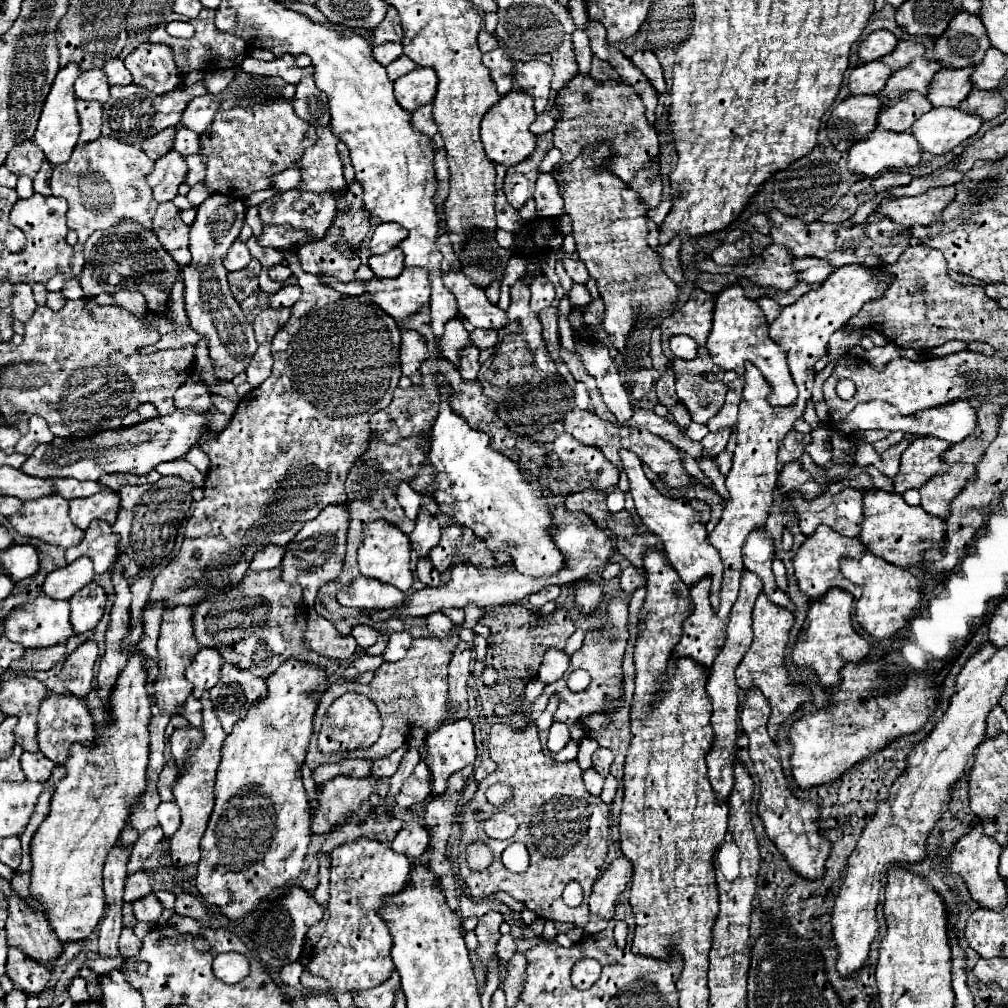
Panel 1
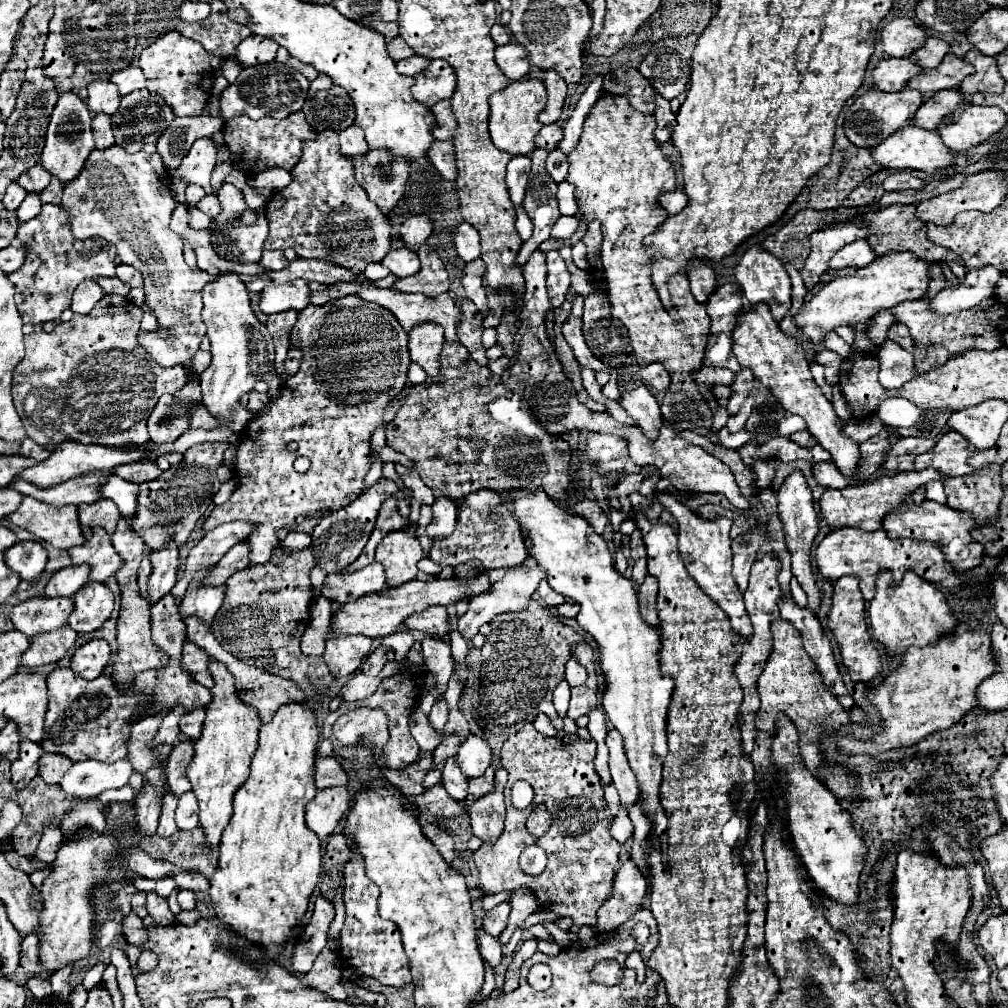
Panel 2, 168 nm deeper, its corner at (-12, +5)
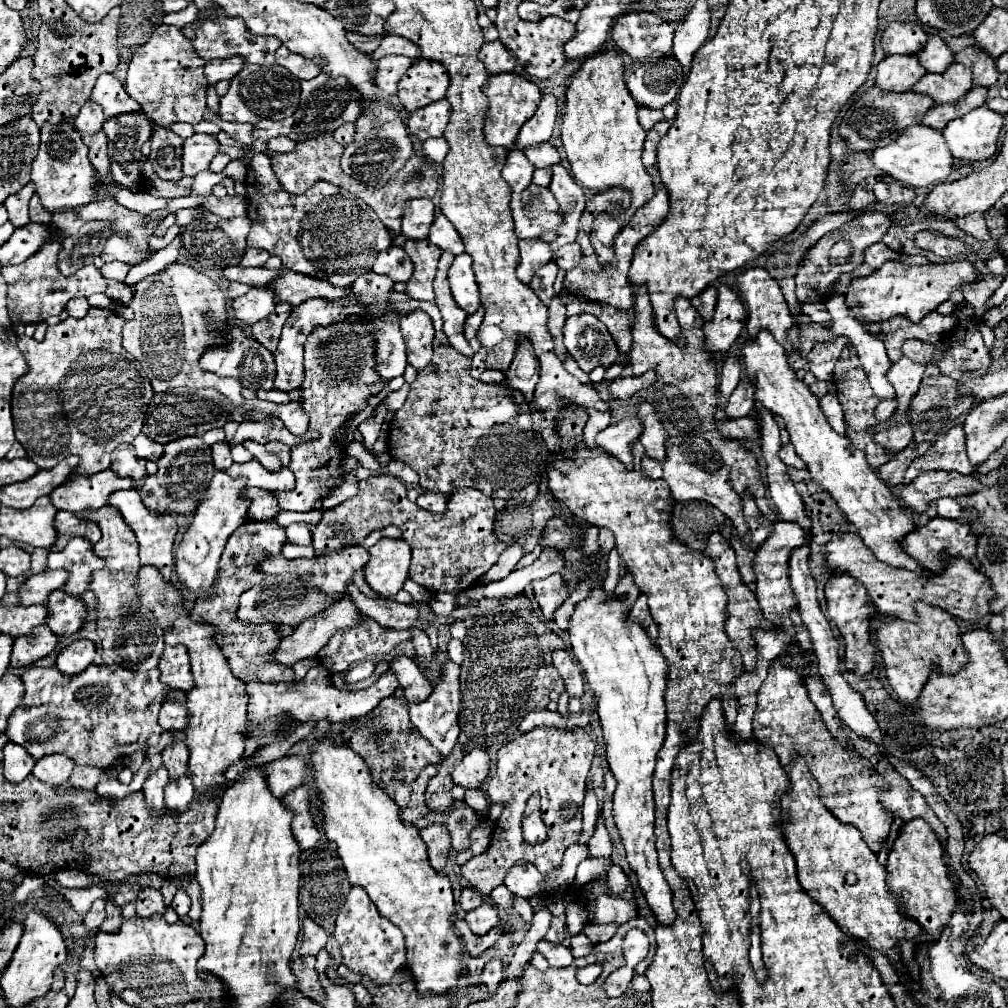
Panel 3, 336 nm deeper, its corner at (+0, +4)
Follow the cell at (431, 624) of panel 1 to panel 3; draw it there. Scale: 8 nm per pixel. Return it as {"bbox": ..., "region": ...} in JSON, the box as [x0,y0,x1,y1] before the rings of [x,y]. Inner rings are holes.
{"bbox":[346,582,418,630],"region":[[[354,582],[346,588],[348,596],[354,598],[354,604],[358,604],[358,610],[370,618],[374,618],[384,628],[392,630],[410,630],[418,624],[418,610],[410,604],[400,604],[394,600],[380,600],[380,598],[368,598],[364,596]]]}

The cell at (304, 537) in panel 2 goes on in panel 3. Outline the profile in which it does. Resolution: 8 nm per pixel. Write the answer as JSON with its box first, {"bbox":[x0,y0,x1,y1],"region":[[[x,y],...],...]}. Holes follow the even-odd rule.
{"bbox":[286,524,312,546],"region":[[[290,524],[286,528],[286,536],[292,544],[312,546],[312,528],[308,524]]]}

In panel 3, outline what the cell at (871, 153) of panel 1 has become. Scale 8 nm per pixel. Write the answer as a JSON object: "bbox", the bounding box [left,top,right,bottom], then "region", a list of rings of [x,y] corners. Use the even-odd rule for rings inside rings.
{"bbox":[872,124,954,186],"region":[[[912,124],[910,128],[906,128],[906,132],[902,132],[902,136],[898,140],[894,140],[888,146],[876,148],[872,152],[872,160],[882,172],[886,172],[892,178],[896,178],[904,184],[910,184],[910,186],[930,186],[934,182],[944,182],[954,166],[954,156],[950,152],[942,132],[932,130],[924,124]]]}

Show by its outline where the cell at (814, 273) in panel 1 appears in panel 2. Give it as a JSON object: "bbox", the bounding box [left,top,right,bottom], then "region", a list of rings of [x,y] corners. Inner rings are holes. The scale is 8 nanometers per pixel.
{"bbox":[830,241,876,269],"region":[[[854,241],[842,247],[832,259],[830,269],[844,269],[844,267],[864,267],[876,259],[874,251],[868,247],[866,241]]]}

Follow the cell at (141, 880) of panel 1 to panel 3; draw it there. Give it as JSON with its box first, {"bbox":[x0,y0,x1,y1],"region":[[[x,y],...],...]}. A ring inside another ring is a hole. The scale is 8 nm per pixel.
{"bbox":[82,900,106,930],"region":[[[96,900],[92,904],[92,908],[88,910],[88,914],[82,918],[82,924],[86,926],[86,930],[96,930],[102,924],[102,920],[106,918],[104,904],[106,904],[106,900]]]}

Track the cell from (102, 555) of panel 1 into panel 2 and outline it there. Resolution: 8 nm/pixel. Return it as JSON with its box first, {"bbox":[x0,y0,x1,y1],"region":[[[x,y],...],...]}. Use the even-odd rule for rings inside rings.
{"bbox":[68,527,122,583],"region":[[[94,527],[90,541],[68,549],[72,563],[88,563],[92,567],[90,579],[104,583],[122,567],[122,557],[114,551],[110,535],[102,527]]]}

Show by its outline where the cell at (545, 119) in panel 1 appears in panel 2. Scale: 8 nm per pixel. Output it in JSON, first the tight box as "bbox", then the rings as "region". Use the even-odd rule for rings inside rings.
{"bbox":[536,123,562,149],"region":[[[548,123],[542,125],[542,129],[536,135],[536,147],[544,149],[556,149],[556,145],[562,141],[562,127],[558,123]]]}

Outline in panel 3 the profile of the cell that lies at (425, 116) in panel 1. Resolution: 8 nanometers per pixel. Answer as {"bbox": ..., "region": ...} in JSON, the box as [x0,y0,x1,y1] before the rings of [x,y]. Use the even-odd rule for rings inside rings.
{"bbox":[408,98,450,140],"region":[[[444,98],[426,108],[420,108],[418,112],[412,112],[408,120],[408,132],[420,140],[442,136],[448,120],[450,120],[450,104]]]}

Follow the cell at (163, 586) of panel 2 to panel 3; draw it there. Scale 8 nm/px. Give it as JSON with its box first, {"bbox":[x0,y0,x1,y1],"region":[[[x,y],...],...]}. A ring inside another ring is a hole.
{"bbox":[110,490,178,580],"region":[[[118,490],[110,496],[110,506],[118,508],[126,520],[126,524],[134,530],[138,542],[140,542],[140,562],[142,564],[150,564],[156,566],[166,580],[170,580],[172,576],[172,568],[174,568],[174,538],[178,534],[178,522],[174,514],[156,514],[150,512],[140,498],[138,490]]]}

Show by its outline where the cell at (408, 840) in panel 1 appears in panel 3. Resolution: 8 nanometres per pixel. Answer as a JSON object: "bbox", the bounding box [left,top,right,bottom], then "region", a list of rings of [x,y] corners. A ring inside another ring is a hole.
{"bbox":[420,824,450,872],"region":[[[432,824],[428,828],[422,828],[420,836],[422,836],[424,844],[428,846],[428,856],[430,856],[432,868],[436,872],[442,872],[446,866],[446,858],[450,854],[450,834],[446,832],[446,826]]]}

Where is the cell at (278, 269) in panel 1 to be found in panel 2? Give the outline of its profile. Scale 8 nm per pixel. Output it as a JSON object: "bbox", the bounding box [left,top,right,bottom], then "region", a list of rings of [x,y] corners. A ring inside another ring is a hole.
{"bbox":[260,251,290,271],"region":[[[264,251],[260,263],[272,271],[282,271],[290,265],[290,261],[284,257],[284,251]]]}

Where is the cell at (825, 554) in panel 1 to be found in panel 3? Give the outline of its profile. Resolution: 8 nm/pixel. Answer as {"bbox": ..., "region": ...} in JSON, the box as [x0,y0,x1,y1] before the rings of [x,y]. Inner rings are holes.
{"bbox":[826,532,996,622],"region":[[[848,532],[836,536],[832,542],[826,544],[826,564],[834,572],[846,572],[860,580],[874,606],[884,614],[884,616],[896,616],[902,620],[916,622],[916,602],[926,602],[932,606],[938,606],[946,610],[950,616],[960,618],[964,622],[978,622],[986,614],[990,614],[990,600],[996,596],[992,590],[992,582],[978,572],[968,560],[958,560],[958,558],[948,558],[946,560],[946,570],[942,574],[932,574],[928,578],[920,578],[910,570],[902,568],[890,568],[880,560],[874,560],[874,554],[868,552],[868,548],[862,544],[860,536]]]}

